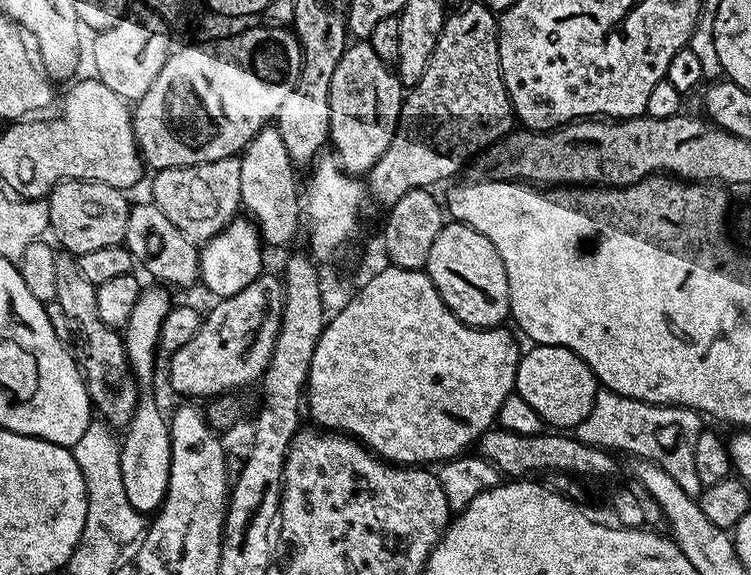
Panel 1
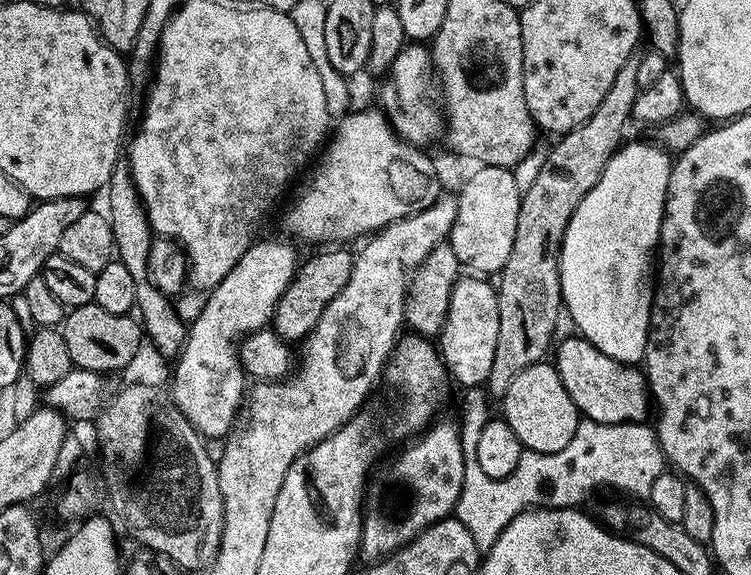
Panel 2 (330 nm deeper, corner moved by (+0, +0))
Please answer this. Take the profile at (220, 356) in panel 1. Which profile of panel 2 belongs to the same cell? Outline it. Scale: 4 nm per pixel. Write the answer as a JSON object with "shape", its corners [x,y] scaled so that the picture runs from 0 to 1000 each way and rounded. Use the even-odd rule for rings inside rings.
{"shape":[[[447,428],[443,438],[431,438],[437,435],[426,435],[417,452],[410,452],[398,461],[397,471],[389,482],[389,494],[375,511],[373,529],[368,534],[365,551],[365,574],[374,588],[385,595],[403,593],[410,583],[410,576],[415,572],[423,560],[423,553],[429,553],[429,539],[434,539],[434,532],[447,513],[455,504],[455,497],[461,497],[461,490],[469,475],[470,440],[462,438],[462,430]]]}

